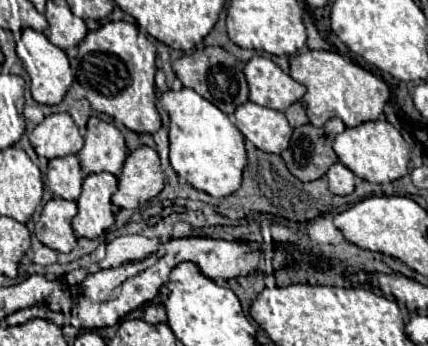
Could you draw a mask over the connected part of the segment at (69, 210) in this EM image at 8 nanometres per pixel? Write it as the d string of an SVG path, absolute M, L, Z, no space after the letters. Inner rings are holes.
M52 198L36 222L36 238L56 252L70 252L76 246L76 236L70 226L76 216L76 202L64 198Z

